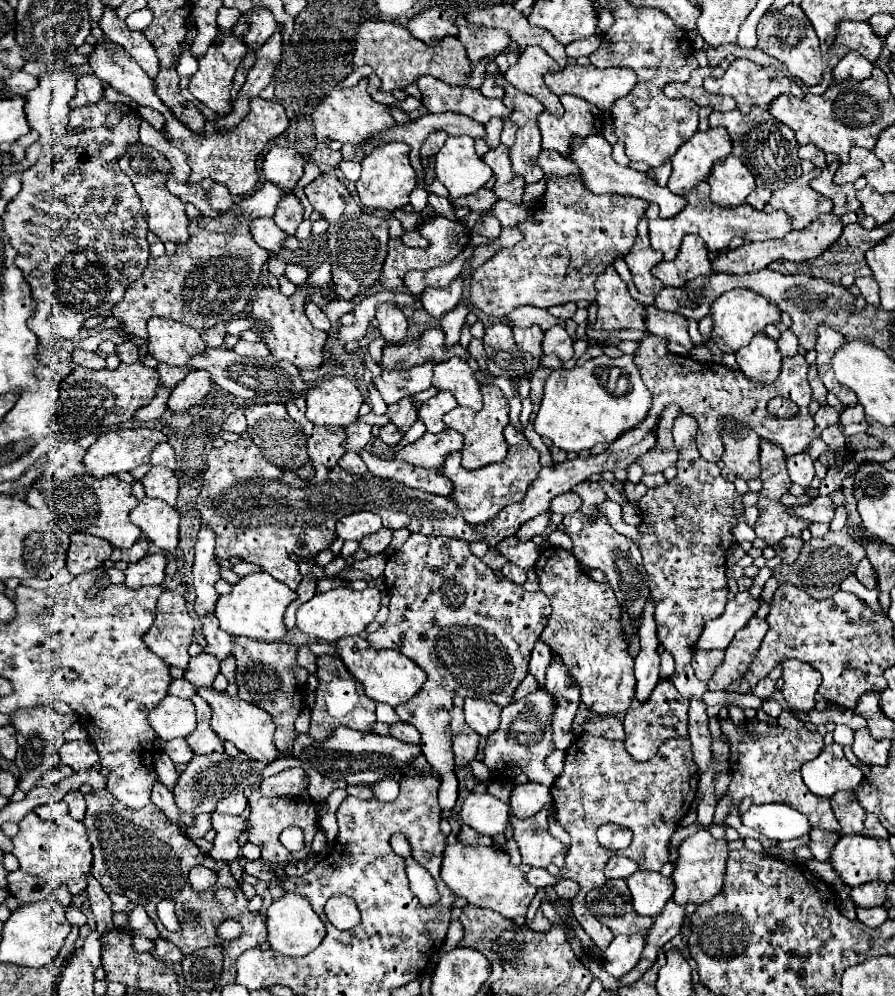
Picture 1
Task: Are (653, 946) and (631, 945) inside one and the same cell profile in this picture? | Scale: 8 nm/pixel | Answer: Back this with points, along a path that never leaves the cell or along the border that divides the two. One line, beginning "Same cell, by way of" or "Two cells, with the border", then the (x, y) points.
Two cells, with the border (619, 979), (624, 974), (630, 972), (632, 968), (635, 968), (636, 964), (640, 961), (644, 946), (647, 944), (649, 931)

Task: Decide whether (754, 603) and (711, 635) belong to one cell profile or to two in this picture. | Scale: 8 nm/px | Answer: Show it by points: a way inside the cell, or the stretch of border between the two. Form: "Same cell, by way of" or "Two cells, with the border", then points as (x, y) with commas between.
Same cell, by way of (730, 620)

